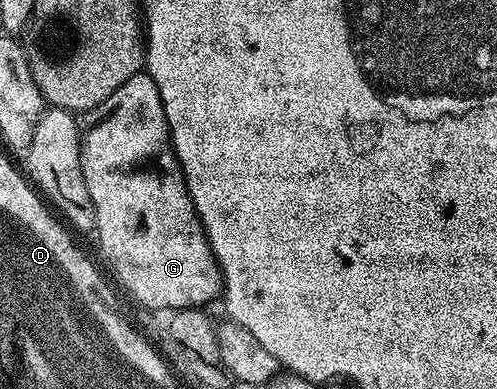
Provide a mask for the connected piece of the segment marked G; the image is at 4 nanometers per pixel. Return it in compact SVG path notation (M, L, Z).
M139 73L128 77L112 97L108 97L103 103L95 107L92 112L93 118L98 118L98 123L94 123L90 128L85 128L82 137L82 172L84 173L84 185L88 185L88 197L92 197L94 206L94 226L98 243L102 246L102 255L110 262L113 278L135 299L138 303L143 303L146 307L155 307L158 311L169 312L171 309L181 309L184 307L205 308L205 303L210 303L214 298L223 294L222 271L218 267L216 257L210 248L208 237L202 228L200 217L192 205L192 197L186 188L186 182L182 176L182 170L178 164L177 157L174 156L170 146L170 130L168 121L164 117L164 105L160 101L160 89L156 89L156 81L148 73Z

